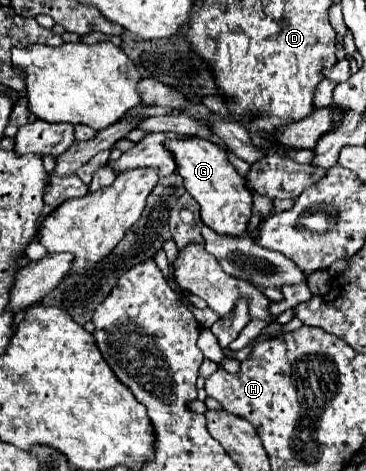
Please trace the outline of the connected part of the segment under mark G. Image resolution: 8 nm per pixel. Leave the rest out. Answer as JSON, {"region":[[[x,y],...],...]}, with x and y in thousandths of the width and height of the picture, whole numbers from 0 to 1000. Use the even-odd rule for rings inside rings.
{"region":[[[538,291],[462,299],[456,312],[478,325],[484,363],[500,376],[511,410],[549,435],[549,469],[598,499],[664,503],[691,452],[691,410],[669,397],[669,380],[626,346],[620,325],[604,312]]]}

